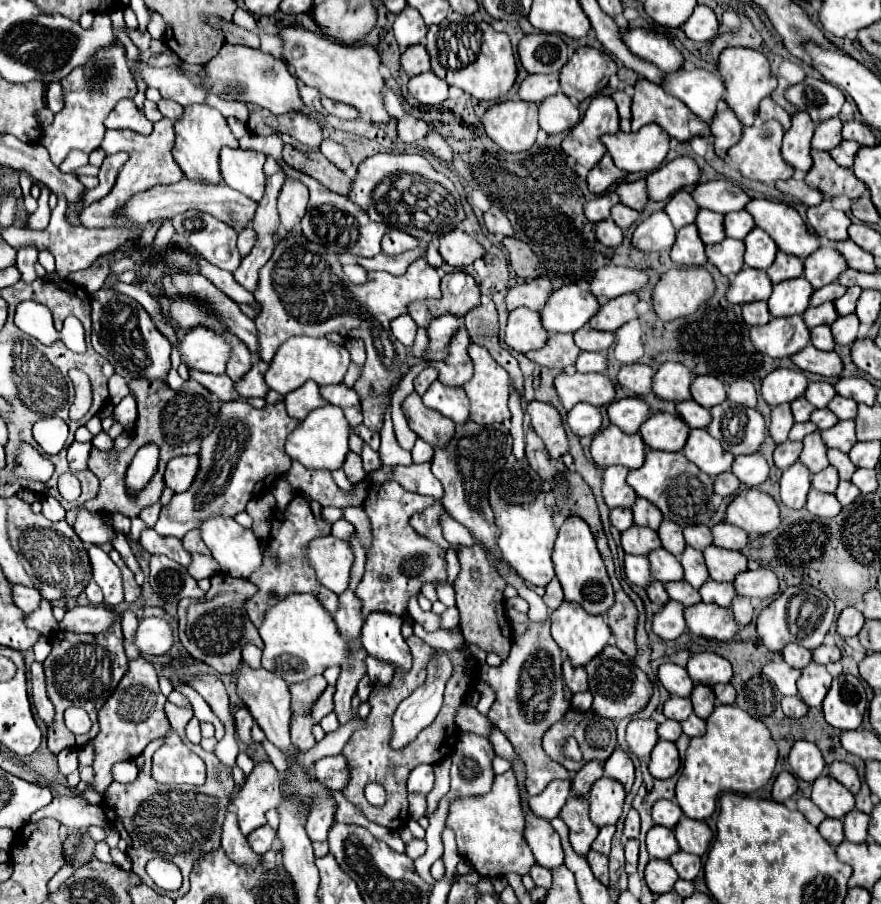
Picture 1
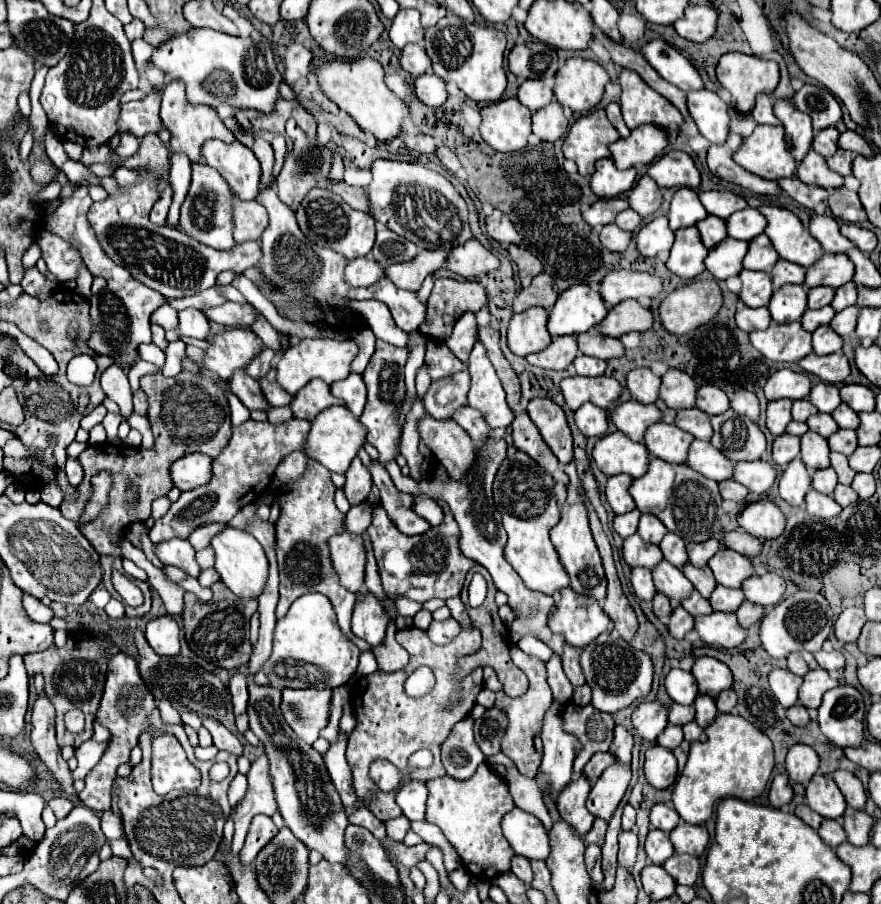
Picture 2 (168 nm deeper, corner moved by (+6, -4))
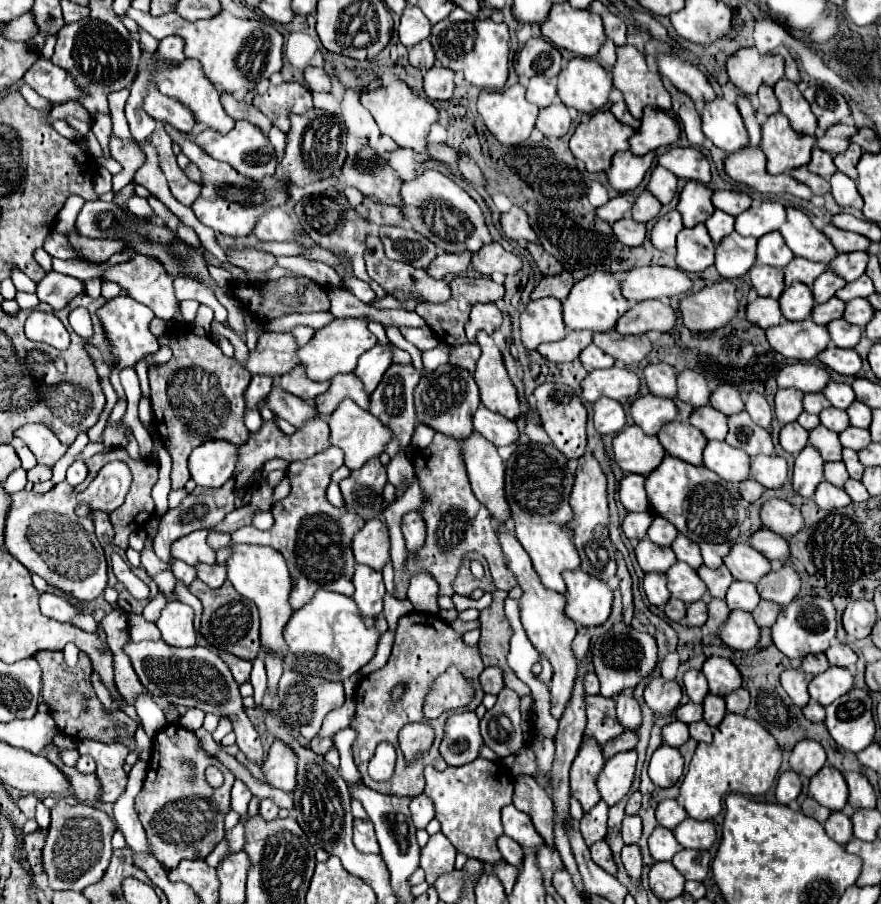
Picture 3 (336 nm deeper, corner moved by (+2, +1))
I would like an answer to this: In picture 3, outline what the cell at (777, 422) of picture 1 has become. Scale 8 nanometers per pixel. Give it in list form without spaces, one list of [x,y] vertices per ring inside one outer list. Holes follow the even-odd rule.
[[[779,389],[775,395],[775,415],[779,419],[779,423],[793,423],[799,413],[803,411],[801,405],[801,397],[803,393],[797,389]]]

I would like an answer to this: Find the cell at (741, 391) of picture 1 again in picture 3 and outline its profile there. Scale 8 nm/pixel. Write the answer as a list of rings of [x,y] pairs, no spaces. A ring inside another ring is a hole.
[[[757,391],[747,393],[745,411],[751,415],[751,419],[753,419],[757,425],[769,427],[769,423],[771,423],[771,407],[769,407],[767,399],[765,399],[761,393],[757,393]]]

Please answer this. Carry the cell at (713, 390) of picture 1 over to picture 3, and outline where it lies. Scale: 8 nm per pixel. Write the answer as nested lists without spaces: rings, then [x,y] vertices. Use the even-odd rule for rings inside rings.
[[[717,385],[711,391],[711,399],[709,399],[711,407],[721,411],[723,415],[733,415],[743,411],[743,401],[741,401],[741,393],[737,391],[737,387],[733,385]]]

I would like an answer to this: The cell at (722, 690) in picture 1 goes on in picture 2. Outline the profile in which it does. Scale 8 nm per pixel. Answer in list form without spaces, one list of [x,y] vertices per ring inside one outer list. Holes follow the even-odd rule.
[[[725,690],[725,692],[721,692],[719,696],[717,696],[717,710],[719,712],[733,712],[735,710],[735,704],[737,704],[737,694],[735,694],[735,690]]]

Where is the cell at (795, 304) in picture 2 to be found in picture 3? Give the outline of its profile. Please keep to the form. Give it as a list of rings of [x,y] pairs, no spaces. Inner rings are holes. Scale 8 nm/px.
[[[793,283],[793,285],[785,287],[783,295],[779,297],[779,305],[781,305],[781,313],[785,319],[803,321],[811,315],[813,307],[815,307],[815,299],[813,299],[809,287],[805,287],[801,283]]]

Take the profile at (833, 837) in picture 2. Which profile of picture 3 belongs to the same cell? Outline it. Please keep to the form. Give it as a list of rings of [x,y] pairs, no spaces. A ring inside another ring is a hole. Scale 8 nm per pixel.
[[[841,811],[831,813],[831,815],[829,815],[829,819],[825,821],[825,825],[823,825],[823,827],[825,827],[827,835],[829,835],[833,841],[841,843],[841,845],[845,845],[845,843],[853,837],[851,819],[849,819],[845,813],[841,813]]]

